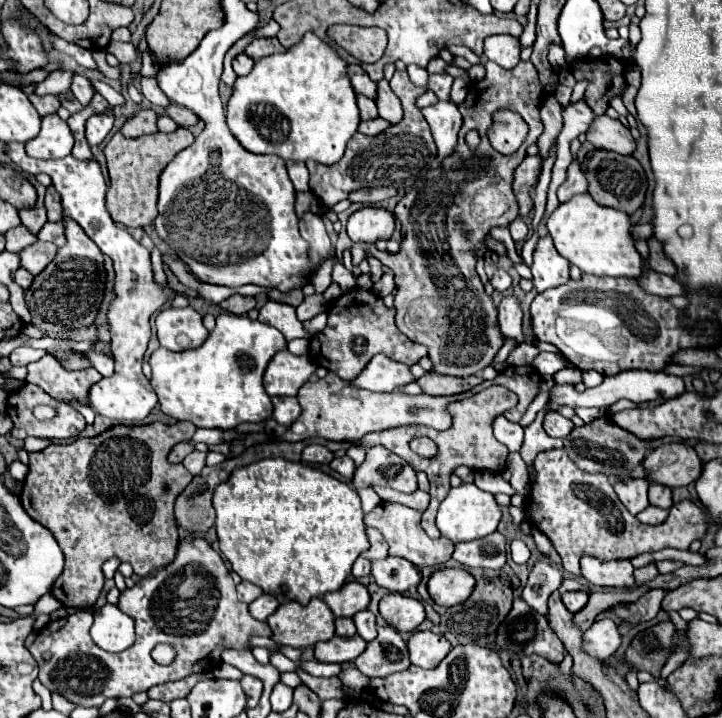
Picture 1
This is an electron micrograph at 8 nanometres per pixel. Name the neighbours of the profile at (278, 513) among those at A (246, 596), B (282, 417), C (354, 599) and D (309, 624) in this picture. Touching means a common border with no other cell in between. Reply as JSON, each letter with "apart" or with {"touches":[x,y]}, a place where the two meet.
{"A":{"touches":[254,585]},"B":"apart","C":{"touches":[337,589]},"D":{"touches":[307,603]}}

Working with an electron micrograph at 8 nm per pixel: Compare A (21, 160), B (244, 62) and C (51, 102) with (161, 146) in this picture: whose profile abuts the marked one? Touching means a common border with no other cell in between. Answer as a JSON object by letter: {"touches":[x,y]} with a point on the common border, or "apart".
{"A":{"touches":[109,213]},"B":"apart","C":"apart"}

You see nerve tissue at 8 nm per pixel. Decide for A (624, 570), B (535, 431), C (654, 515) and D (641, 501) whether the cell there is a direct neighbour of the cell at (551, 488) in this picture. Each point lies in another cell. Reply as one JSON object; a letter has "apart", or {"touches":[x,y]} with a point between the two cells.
{"A":{"touches":[599,559]},"B":{"touches":[536,457]},"C":{"touches":[652,524]},"D":{"touches":[620,500]}}

